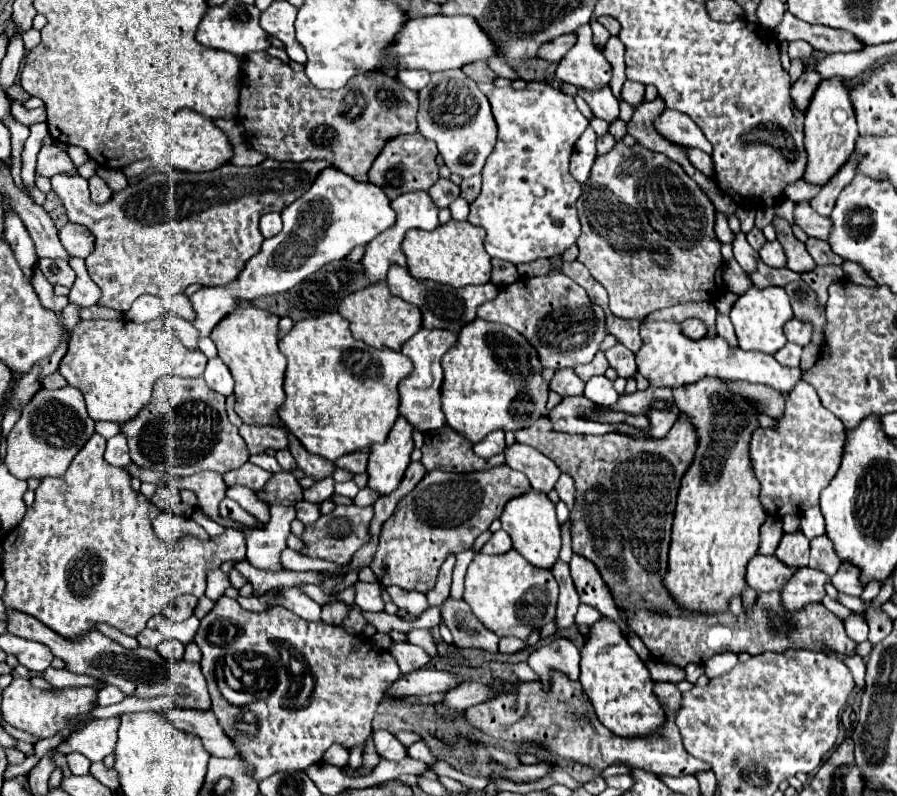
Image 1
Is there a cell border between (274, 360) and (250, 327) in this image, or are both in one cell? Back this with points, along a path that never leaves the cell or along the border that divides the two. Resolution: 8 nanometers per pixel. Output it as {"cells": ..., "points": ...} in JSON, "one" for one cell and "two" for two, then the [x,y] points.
{"cells":"one","points":[[267,362]]}

